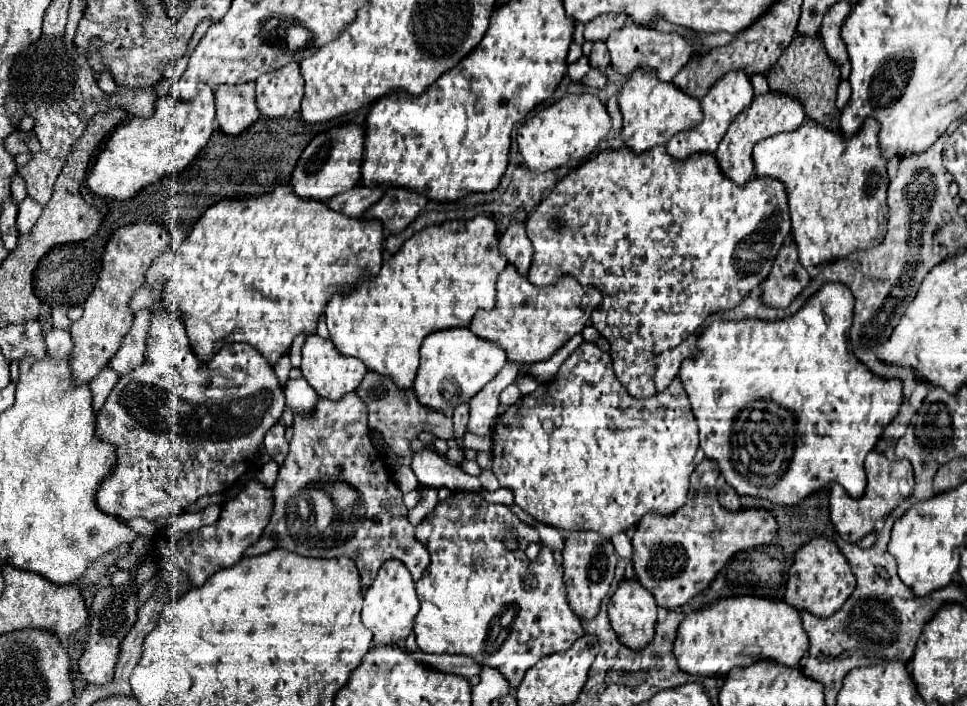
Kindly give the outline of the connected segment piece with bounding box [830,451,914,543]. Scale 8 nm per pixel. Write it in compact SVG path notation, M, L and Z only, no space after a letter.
M870 451L866 457L866 475L868 475L868 485L866 491L860 499L850 499L842 487L834 485L830 491L830 521L836 527L836 531L850 543L858 543L864 539L868 533L874 531L876 521L886 519L890 511L906 497L912 495L914 491L914 473L910 463L904 459L898 463L890 463L882 453Z

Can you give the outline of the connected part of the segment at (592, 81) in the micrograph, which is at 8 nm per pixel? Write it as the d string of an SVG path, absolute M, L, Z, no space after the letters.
M590 69L590 73L580 81L582 85L586 85L586 87L594 87L594 89L602 89L604 85L606 85L606 77L600 73L600 71L594 71L594 69Z

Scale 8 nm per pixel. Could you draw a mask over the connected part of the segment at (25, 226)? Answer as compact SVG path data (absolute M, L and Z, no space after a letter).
M26 197L18 207L18 229L20 229L20 233L30 233L32 227L36 225L40 213L42 213L42 207L38 203L34 203L30 197Z

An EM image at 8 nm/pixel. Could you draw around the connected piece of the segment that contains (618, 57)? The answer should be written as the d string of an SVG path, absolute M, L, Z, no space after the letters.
M630 19L626 21L624 29L614 31L614 35L610 35L610 39L606 41L606 47L608 47L608 53L610 53L610 65L614 67L614 71L618 75L626 77L636 69L652 69L656 73L656 77L664 83L672 81L674 75L692 57L690 41L684 41L678 33L660 33L660 31L654 31L646 25L630 23Z

